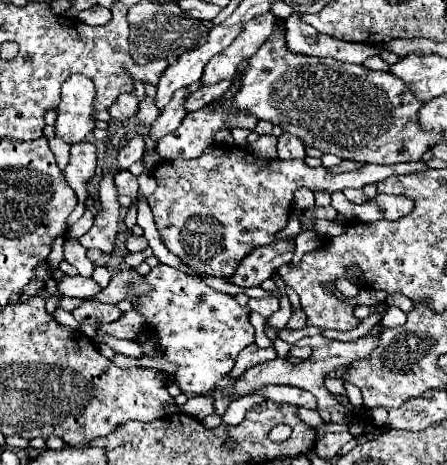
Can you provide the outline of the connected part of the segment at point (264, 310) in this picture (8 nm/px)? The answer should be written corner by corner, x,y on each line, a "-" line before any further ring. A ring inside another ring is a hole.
275,297
249,299
247,307
249,307
249,311
255,311
255,313
259,313
263,317
269,317
269,315
273,315
279,309
279,299
275,299

